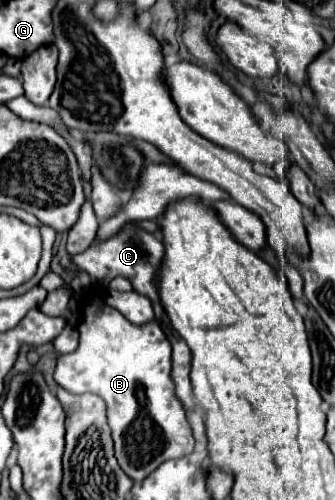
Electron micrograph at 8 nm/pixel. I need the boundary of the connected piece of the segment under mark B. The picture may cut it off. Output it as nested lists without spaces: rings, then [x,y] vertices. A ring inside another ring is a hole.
[[[92,293],[78,297],[78,309],[82,317],[78,331],[66,325],[54,339],[54,349],[66,353],[58,357],[54,377],[70,393],[94,393],[104,399],[116,459],[122,471],[132,481],[142,481],[162,461],[190,455],[194,451],[194,435],[174,395],[170,377],[172,347],[160,325],[156,321],[134,325],[118,309],[106,305],[102,297]]]

